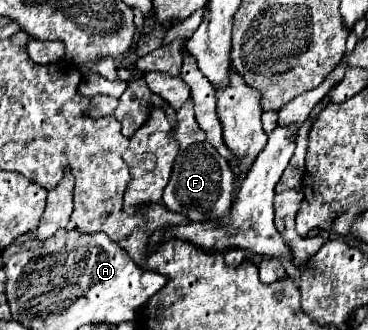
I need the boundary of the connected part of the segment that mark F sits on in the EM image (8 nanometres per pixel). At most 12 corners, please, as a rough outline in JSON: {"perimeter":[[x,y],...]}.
{"perimeter":[[189,99],[177,111],[179,153],[163,207],[221,219],[235,189]]}

